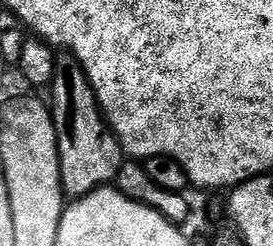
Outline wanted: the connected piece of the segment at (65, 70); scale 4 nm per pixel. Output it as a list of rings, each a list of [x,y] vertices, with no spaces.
[[[61,56],[53,73],[53,123],[59,144],[61,187],[70,199],[76,200],[92,190],[108,186],[116,179],[123,161],[121,145],[109,129],[101,105],[87,80],[85,70],[72,56]]]

